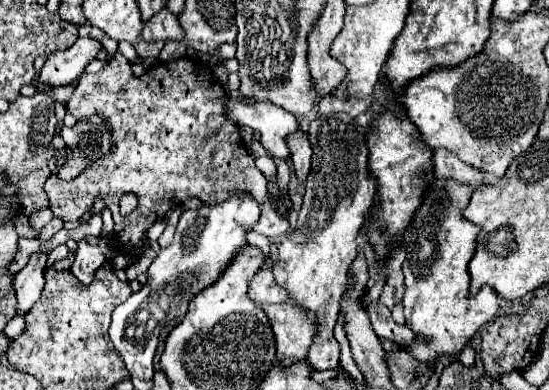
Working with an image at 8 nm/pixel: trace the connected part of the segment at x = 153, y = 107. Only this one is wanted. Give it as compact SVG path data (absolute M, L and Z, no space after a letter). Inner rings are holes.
M115 53L115 57L111 57L101 71L81 75L71 99L65 103L65 109L79 121L87 121L91 115L107 119L111 127L111 149L107 155L99 157L93 165L89 165L81 175L71 181L64 181L55 174L48 177L44 190L51 201L49 209L53 211L53 215L61 221L79 221L79 217L93 207L95 199L101 197L105 201L105 207L113 213L113 241L117 239L119 253L139 257L143 253L143 247L147 245L147 229L155 221L165 219L167 211L179 207L187 197L199 197L207 205L215 205L223 201L223 197L231 195L235 189L243 189L251 193L259 203L263 203L261 219L255 225L257 233L263 233L269 239L283 237L285 233L289 233L289 221L277 217L271 209L267 197L267 179L255 167L255 161L247 153L239 135L239 127L231 119L227 119L227 115L223 115L227 101L225 89L217 83L215 77L207 77L209 73L201 77L201 73L203 67L193 67L191 59L181 57L177 61L159 63L147 69L143 77L129 77L127 57ZM123 193L133 193L137 197L137 209L133 209L129 215L119 213L119 199Z

